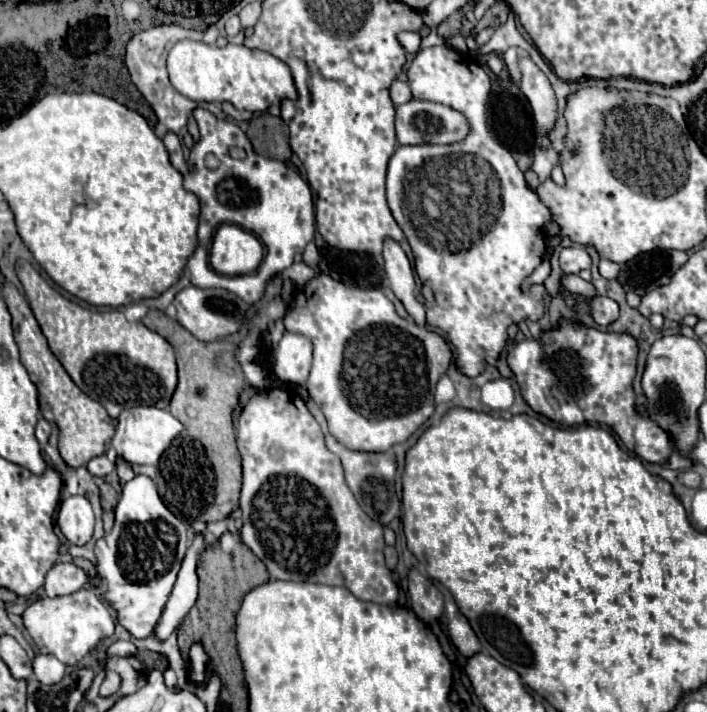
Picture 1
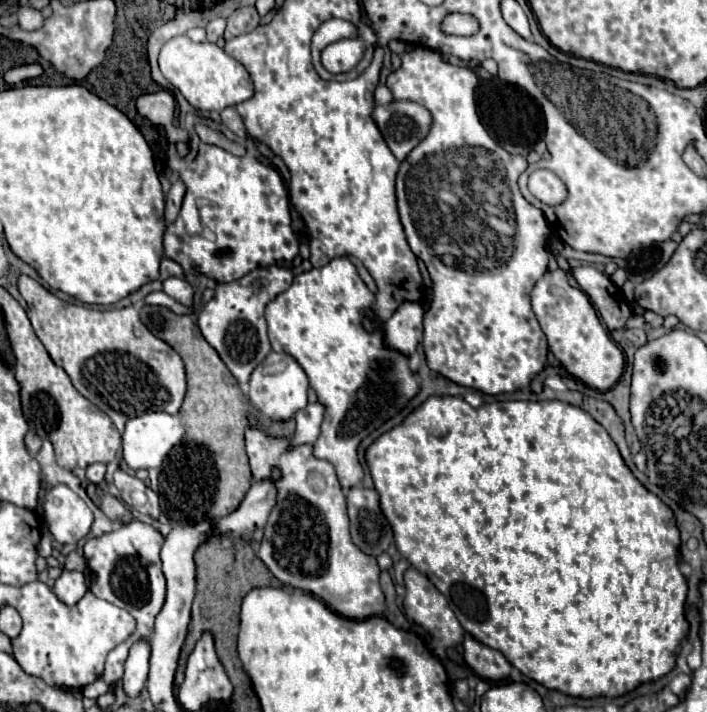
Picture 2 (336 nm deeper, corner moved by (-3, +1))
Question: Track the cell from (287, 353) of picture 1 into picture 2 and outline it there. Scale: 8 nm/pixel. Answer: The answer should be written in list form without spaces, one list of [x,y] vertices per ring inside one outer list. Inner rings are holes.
[[[271,351],[261,365],[255,367],[249,379],[249,391],[247,399],[251,405],[255,405],[263,415],[267,415],[273,421],[289,421],[301,407],[307,407],[307,389],[309,381],[305,371],[297,365],[297,361],[287,353],[275,353]]]

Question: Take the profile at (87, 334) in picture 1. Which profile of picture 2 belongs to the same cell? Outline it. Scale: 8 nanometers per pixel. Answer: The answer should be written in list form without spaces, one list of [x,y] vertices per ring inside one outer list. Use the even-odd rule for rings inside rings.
[[[27,275],[19,277],[19,293],[27,301],[31,325],[53,363],[65,369],[73,387],[105,411],[119,431],[127,419],[149,411],[177,415],[185,397],[183,361],[141,323],[135,307],[101,311],[67,303]]]

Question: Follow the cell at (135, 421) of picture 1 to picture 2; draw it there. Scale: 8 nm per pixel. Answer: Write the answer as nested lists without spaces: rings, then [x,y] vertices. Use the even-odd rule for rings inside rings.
[[[155,411],[155,413],[145,413],[141,417],[129,419],[129,423],[125,423],[125,431],[123,431],[123,459],[127,463],[129,469],[137,471],[137,469],[153,469],[159,467],[165,459],[165,455],[181,441],[185,429],[181,425],[181,419],[163,411]]]

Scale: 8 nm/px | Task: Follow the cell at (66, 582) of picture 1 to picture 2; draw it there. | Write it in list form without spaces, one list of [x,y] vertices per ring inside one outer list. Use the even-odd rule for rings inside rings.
[[[63,569],[61,577],[55,581],[53,591],[55,591],[55,595],[59,597],[61,603],[65,603],[65,605],[75,605],[75,603],[87,593],[87,585],[85,585],[83,573]]]

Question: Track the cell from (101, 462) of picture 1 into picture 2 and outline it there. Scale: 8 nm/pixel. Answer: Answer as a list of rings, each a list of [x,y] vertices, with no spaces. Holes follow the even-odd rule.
[[[93,463],[87,467],[87,479],[95,485],[101,485],[105,481],[105,465],[103,463]]]

